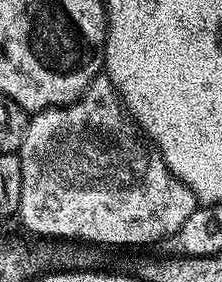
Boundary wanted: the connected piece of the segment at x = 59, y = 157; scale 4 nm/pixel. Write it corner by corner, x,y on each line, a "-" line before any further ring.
99,74
90,82
84,92
73,101
59,108
47,108
44,112
38,112
32,117
25,131
25,137
20,150
21,165
23,166
23,198
21,199
21,211
19,221
29,232
37,236
58,236
61,242
84,242
89,246
102,246
101,244
153,244
156,240
168,241
176,236
177,231
191,218
191,214
199,201
193,196
193,192
175,174
171,174
169,167
160,152
152,147
144,132
137,127
125,110
119,93
109,80
108,76

